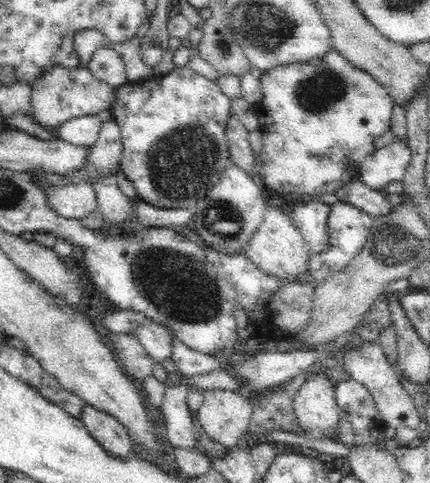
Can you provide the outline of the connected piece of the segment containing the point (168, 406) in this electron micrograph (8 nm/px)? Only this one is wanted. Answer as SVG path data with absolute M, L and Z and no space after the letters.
M168 386L165 388L162 403L159 406L164 418L166 438L173 447L196 450L200 445L195 435L192 424L192 413L188 409L186 397L189 390L180 386Z

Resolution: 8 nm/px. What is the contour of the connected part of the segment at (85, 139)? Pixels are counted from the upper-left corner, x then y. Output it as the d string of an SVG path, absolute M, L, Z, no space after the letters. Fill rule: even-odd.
M96 115L80 116L54 129L55 135L74 146L91 147L98 140L102 120Z

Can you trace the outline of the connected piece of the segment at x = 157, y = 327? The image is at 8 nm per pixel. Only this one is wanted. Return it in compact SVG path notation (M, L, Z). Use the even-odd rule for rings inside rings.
M146 320L134 332L147 353L161 363L166 358L171 358L173 344L171 334L160 323Z

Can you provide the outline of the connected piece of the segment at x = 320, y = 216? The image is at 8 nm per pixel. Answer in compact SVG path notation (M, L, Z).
M312 199L307 203L298 203L287 211L292 216L293 225L298 228L308 243L310 255L318 255L328 248L330 205Z

